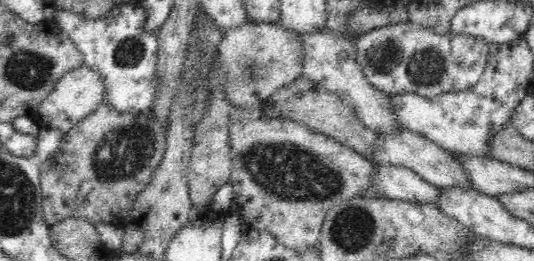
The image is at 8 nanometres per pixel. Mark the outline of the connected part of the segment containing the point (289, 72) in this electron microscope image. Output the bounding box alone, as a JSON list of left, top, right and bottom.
[218,22,303,110]

